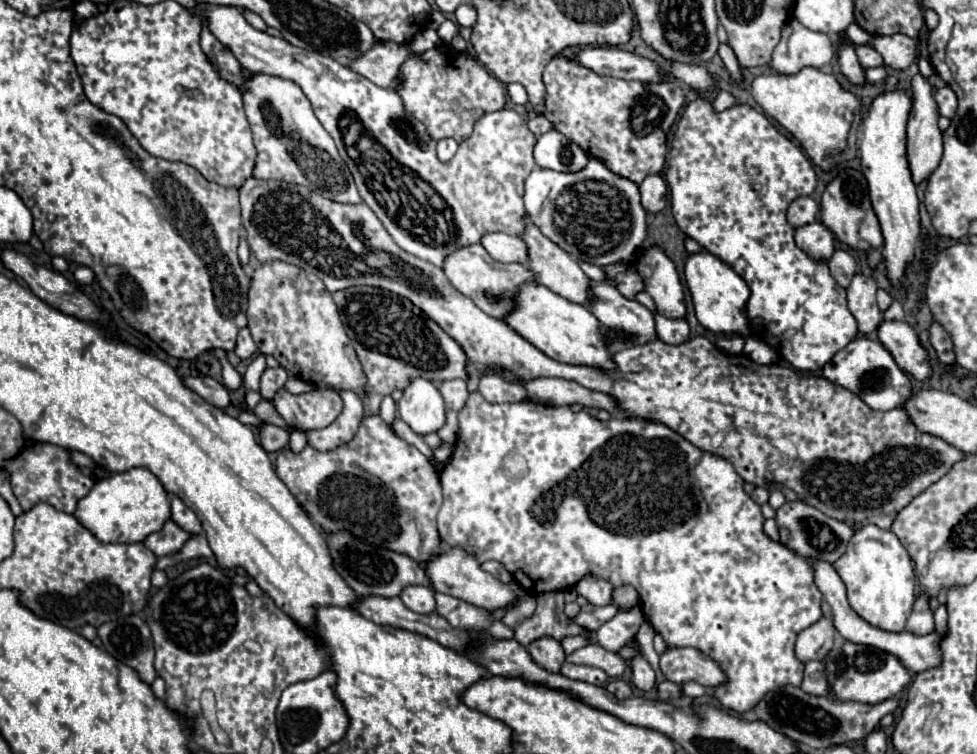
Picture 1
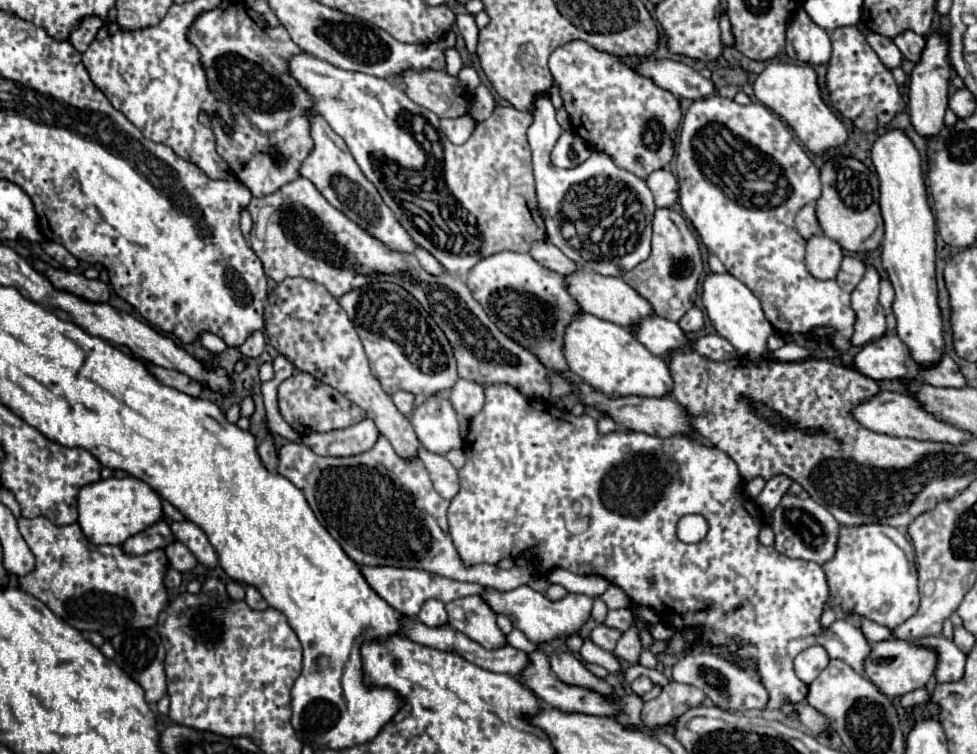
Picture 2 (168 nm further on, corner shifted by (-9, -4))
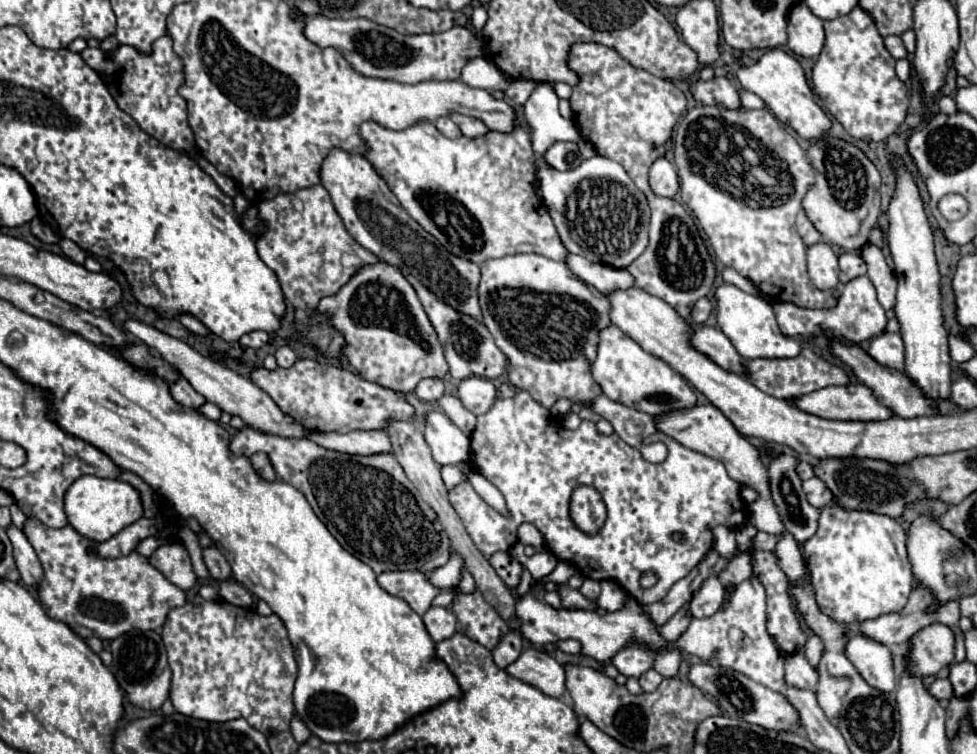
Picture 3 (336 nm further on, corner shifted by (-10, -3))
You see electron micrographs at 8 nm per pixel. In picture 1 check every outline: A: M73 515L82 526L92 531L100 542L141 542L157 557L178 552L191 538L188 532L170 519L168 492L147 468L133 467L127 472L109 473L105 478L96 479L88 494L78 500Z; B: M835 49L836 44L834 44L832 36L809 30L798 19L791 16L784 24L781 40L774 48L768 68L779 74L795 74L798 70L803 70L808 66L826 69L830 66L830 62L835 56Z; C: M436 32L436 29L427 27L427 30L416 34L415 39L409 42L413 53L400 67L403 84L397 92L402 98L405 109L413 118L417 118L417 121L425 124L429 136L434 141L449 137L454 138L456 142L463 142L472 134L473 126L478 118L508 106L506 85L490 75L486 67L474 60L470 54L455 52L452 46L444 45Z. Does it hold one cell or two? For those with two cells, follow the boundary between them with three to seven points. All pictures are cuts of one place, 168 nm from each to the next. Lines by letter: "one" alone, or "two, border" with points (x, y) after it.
A: two, border (171, 519), (168, 519), (157, 531), (150, 533), (142, 542)
B: one
C: two, border (443, 45), (421, 53), (413, 53)

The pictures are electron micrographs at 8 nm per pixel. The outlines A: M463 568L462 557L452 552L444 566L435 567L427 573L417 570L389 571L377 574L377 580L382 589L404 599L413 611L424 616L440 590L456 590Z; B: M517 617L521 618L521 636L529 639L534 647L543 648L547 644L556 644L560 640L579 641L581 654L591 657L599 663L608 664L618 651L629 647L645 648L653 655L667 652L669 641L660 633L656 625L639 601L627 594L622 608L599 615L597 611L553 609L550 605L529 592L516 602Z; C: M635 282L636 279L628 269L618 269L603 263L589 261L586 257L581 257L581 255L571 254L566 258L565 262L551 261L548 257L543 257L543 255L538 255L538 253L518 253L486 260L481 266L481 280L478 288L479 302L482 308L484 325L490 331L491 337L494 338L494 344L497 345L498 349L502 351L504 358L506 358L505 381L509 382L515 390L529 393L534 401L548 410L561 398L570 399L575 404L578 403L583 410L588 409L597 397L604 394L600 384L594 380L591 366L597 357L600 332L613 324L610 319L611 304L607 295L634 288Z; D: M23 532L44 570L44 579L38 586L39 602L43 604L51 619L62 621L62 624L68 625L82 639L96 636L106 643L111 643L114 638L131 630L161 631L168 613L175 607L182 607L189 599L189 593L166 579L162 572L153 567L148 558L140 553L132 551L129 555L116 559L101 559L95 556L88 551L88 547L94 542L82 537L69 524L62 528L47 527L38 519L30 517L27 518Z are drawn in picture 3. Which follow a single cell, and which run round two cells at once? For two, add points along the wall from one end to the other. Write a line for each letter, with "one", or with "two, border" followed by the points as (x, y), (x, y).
A: two, border (426, 573), (426, 578), (429, 582), (440, 589)
B: one
C: two, border (565, 261), (567, 266), (577, 276), (606, 296)
D: one

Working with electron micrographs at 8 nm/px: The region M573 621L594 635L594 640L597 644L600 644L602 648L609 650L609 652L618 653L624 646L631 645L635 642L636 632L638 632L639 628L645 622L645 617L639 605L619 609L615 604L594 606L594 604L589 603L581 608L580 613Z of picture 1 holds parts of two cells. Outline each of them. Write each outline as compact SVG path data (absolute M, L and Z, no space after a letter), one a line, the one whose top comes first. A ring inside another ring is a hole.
M586 604L581 608L580 613L573 619L576 624L585 628L587 632L595 635L600 626L616 616L619 607L615 604L607 604L606 606L594 606L594 604Z
M639 605L619 609L614 618L595 632L594 640L609 652L618 653L624 646L635 642L636 632L644 622L645 617Z

